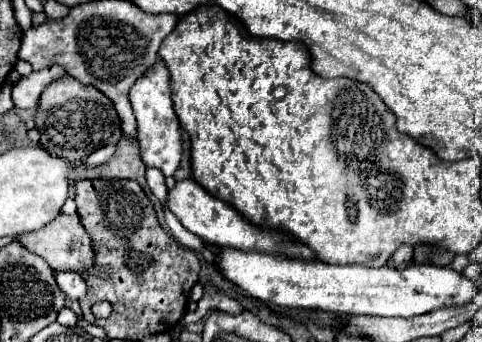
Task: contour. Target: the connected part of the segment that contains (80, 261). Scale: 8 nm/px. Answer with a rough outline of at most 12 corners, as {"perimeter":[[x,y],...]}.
{"perimeter":[[58,213],[18,235],[54,271],[86,271],[90,237],[76,215]]}

